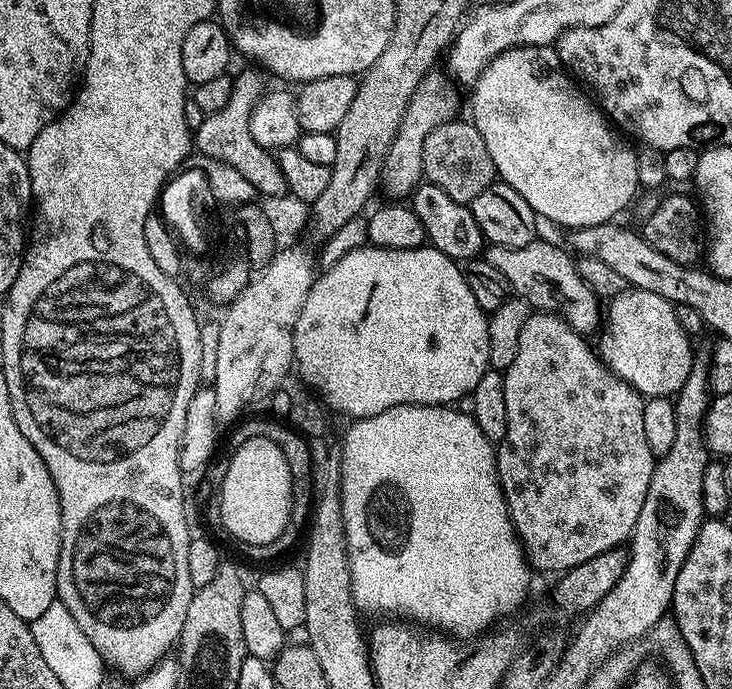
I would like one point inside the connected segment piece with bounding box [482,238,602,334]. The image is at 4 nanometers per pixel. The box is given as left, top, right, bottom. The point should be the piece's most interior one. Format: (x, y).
(540, 273)

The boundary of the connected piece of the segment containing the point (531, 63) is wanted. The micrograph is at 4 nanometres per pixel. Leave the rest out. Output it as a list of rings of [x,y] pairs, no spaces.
[[[525,46],[498,54],[498,58],[494,58],[486,70],[482,70],[471,92],[470,120],[478,134],[482,134],[486,150],[490,150],[497,177],[518,190],[518,194],[530,202],[541,221],[561,224],[567,230],[598,226],[615,221],[619,217],[616,215],[632,199],[632,203],[637,199],[640,188],[637,149],[581,91],[577,81],[566,71],[555,47]]]

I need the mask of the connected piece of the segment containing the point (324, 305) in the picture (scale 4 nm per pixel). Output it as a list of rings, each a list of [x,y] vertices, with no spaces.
[[[363,246],[364,248],[352,248],[345,254],[344,260],[340,260],[337,264],[332,264],[328,269],[321,271],[317,275],[315,282],[312,283],[310,294],[306,298],[306,302],[302,306],[302,314],[298,314],[298,322],[294,326],[294,346],[292,347],[292,354],[294,357],[294,368],[300,376],[305,380],[303,383],[317,397],[325,398],[328,396],[327,403],[329,405],[336,404],[336,408],[340,412],[345,412],[348,418],[356,418],[361,414],[373,416],[374,414],[382,414],[391,408],[397,408],[403,404],[435,404],[437,406],[452,406],[459,402],[463,396],[470,396],[474,390],[474,386],[478,386],[478,378],[482,378],[484,372],[489,371],[490,365],[488,362],[488,355],[490,354],[490,338],[488,337],[488,318],[489,313],[482,310],[482,306],[478,306],[478,301],[474,298],[474,293],[470,291],[470,286],[466,286],[466,278],[464,277],[464,269],[457,261],[451,260],[446,254],[442,254],[437,248],[425,246],[422,248],[415,248],[414,250],[390,250],[389,248],[377,248],[375,246]]]

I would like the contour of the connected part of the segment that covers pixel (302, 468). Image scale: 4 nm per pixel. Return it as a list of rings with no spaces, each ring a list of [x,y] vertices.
[[[245,419],[243,422],[235,425],[235,428],[237,427],[237,437],[261,436],[270,442],[274,442],[274,446],[278,446],[278,450],[282,450],[282,458],[286,458],[286,466],[290,466],[292,509],[290,510],[290,518],[286,522],[286,530],[282,530],[282,534],[278,534],[278,538],[274,538],[274,542],[263,544],[257,548],[249,547],[247,549],[248,556],[252,560],[272,560],[275,556],[280,556],[283,552],[290,551],[295,546],[296,539],[299,536],[301,539],[302,533],[309,523],[310,513],[314,503],[312,498],[312,455],[310,454],[308,440],[287,423],[284,423],[284,425],[279,424],[276,420],[247,420]]]

